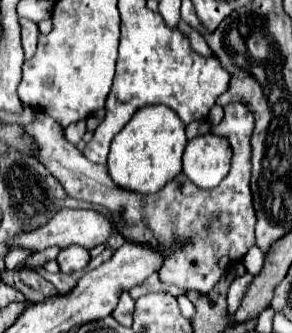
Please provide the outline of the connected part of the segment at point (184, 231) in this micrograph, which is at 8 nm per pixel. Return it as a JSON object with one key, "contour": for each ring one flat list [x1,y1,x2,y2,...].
{"contour":[[239,102,225,106,221,124,211,128,213,134,229,138,233,148,233,166,225,182,213,190,197,190,197,186,193,186,185,174,179,174,163,190,145,196,119,188,111,180,107,166,89,162,75,144,65,140,61,124,55,122,47,112,37,110,35,120,23,126,23,132,35,140,37,160,61,182,69,196,105,206,125,240,163,252,163,264,157,270,161,282,175,284,185,292,195,290,201,296,207,296,219,278,239,264,247,250,255,246,255,210,249,188,253,128,253,114,249,114,245,106,239,106]]}

